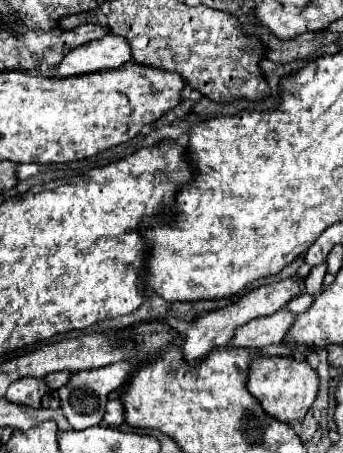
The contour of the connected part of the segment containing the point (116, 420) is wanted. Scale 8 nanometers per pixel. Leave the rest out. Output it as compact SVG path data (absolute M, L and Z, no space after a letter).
M109 400L107 402L107 412L105 412L105 418L103 418L103 424L105 426L121 426L125 422L125 408L121 404L121 400Z

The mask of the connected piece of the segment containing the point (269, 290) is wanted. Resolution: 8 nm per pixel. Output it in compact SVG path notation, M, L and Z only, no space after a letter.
M297 278L279 280L279 282L271 282L271 284L259 286L259 288L255 288L255 290L249 290L249 292L247 292L243 298L239 298L235 304L225 306L225 308L219 308L219 310L213 310L213 312L207 312L207 314L201 314L201 316L199 316L197 320L193 320L193 322L185 322L185 320L175 318L175 316L165 318L165 322L167 322L171 328L187 334L181 352L183 352L183 358L185 358L191 366L193 366L193 364L197 366L199 360L203 360L205 356L209 356L213 350L217 350L217 348L221 348L221 346L227 346L227 344L231 342L231 338L233 338L235 328L247 324L247 322L253 320L253 318L269 316L269 314L277 312L279 308L287 306L289 300L293 300L295 296L299 296L303 290L305 290L303 280L297 280Z

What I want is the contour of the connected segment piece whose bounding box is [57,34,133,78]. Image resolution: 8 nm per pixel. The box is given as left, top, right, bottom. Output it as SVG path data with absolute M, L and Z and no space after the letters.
M109 34L101 40L93 40L89 44L71 50L57 66L57 72L61 78L67 78L107 68L119 68L131 60L133 56L129 42L123 36Z

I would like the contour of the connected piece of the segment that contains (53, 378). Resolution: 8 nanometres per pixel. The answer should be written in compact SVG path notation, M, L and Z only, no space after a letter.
M63 370L63 372L51 372L49 376L45 376L45 380L51 390L59 390L61 386L65 386L69 382L69 376L71 376L71 372Z

